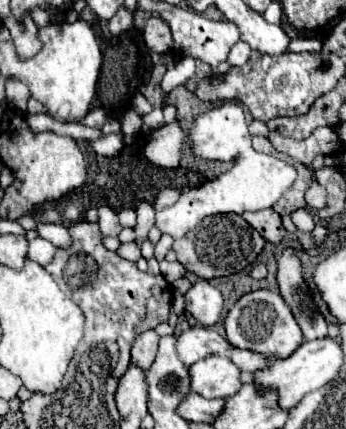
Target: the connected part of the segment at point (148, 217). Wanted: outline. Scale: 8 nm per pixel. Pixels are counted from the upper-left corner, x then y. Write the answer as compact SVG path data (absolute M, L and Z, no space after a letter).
M142 202L142 204L136 208L136 214L138 214L138 224L136 224L136 228L134 228L134 232L136 232L136 240L134 240L134 242L140 246L140 244L146 240L148 230L154 226L154 208L152 208L152 204Z

